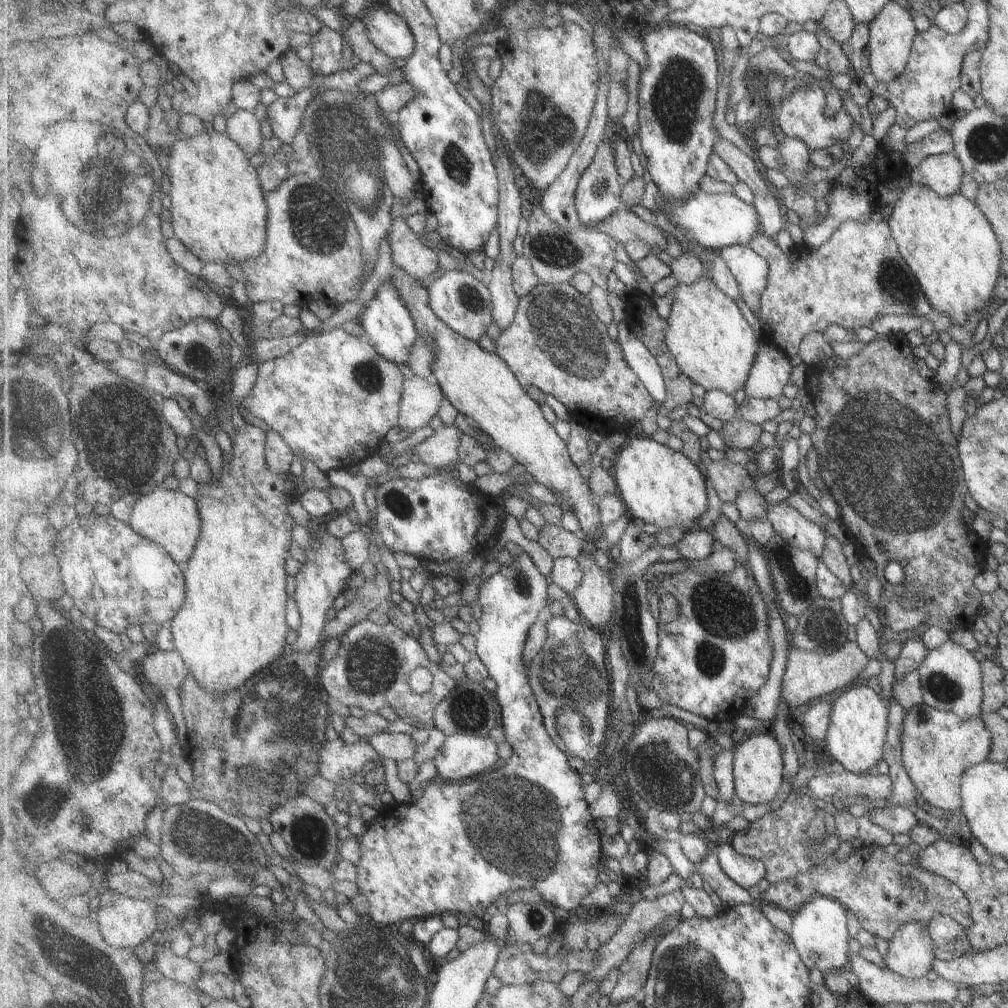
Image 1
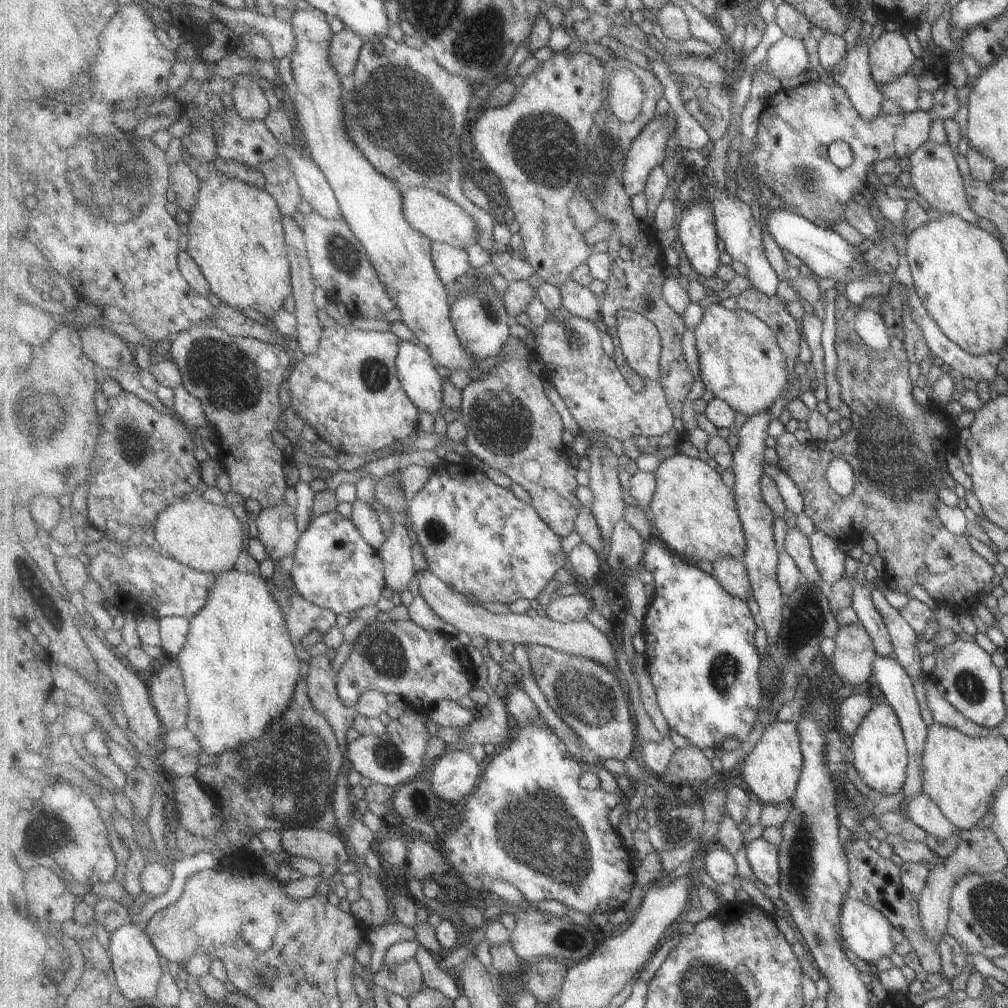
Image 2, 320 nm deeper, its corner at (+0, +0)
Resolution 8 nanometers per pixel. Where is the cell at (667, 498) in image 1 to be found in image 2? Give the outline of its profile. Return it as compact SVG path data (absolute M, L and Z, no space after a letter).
M677 453L661 462L654 472L656 476L656 491L650 507L654 514L654 526L657 538L677 554L681 554L687 562L708 560L713 564L713 575L732 594L749 600L754 596L754 588L746 569L743 557L746 555L748 540L744 533L738 502L734 490L727 488L721 474L714 468L712 461L696 459L685 453Z

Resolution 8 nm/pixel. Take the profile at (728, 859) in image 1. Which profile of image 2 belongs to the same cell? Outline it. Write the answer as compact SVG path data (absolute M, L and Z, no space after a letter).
M762 837L749 842L745 848L753 874L770 889L780 881L780 854L778 845L770 844Z

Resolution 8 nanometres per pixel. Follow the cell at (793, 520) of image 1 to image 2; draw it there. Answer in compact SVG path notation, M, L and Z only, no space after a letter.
M854 576L849 577L854 584L853 610L858 615L863 626L874 638L874 645L878 654L884 657L895 657L896 650L892 643L890 632L885 624L884 618L873 602L872 592L863 588L859 582L855 581Z

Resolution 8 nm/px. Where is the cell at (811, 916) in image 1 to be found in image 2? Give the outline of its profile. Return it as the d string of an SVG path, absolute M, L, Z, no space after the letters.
M847 898L843 903L839 922L844 944L847 944L849 950L872 966L878 960L887 959L887 956L895 954L895 948L897 948L897 944L893 940L895 925L886 914L875 907L869 906L859 899Z

